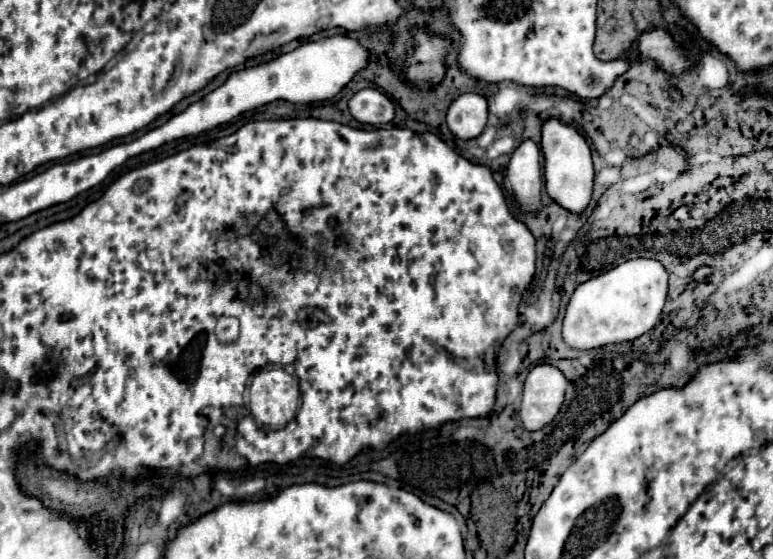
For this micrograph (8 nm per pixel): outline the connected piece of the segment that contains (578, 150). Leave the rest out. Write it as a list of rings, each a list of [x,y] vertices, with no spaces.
[[[548,119],[542,127],[542,153],[544,153],[544,179],[548,195],[572,213],[586,209],[592,197],[592,157],[586,139],[570,125],[562,125],[558,119]]]

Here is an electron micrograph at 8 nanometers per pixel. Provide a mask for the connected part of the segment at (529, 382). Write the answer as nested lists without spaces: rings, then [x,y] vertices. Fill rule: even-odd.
[[[538,365],[528,373],[520,407],[528,431],[542,429],[558,415],[564,403],[564,379],[562,371],[552,365]]]

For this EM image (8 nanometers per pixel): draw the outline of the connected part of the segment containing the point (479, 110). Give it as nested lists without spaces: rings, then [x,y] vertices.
[[[476,93],[460,95],[450,105],[448,115],[446,115],[446,123],[450,131],[458,139],[464,139],[464,141],[478,137],[486,127],[486,119],[488,119],[486,99]]]

